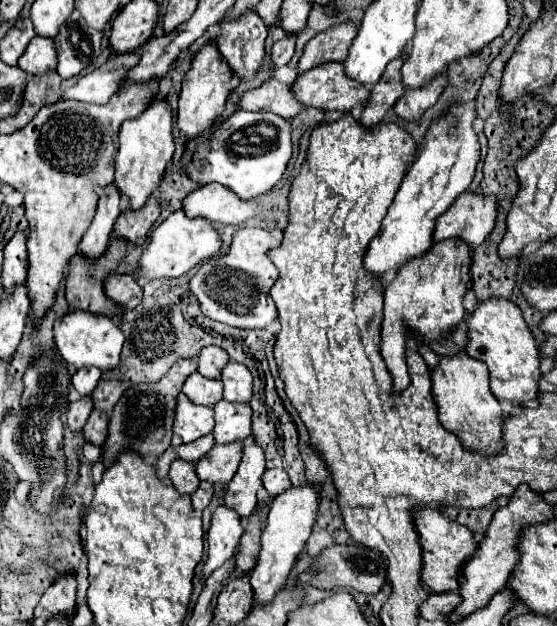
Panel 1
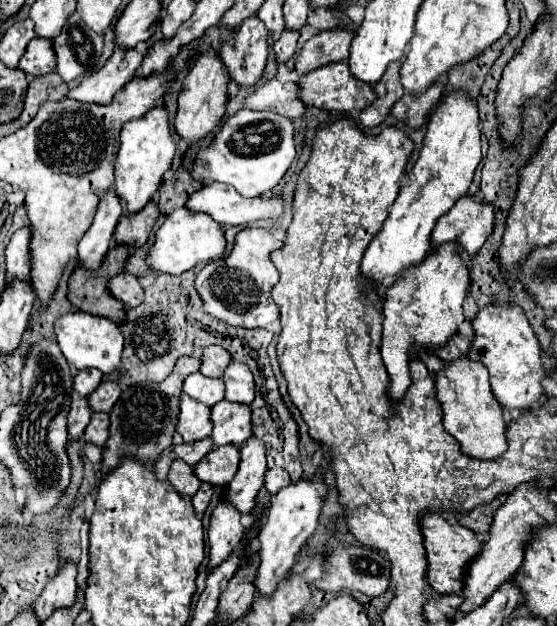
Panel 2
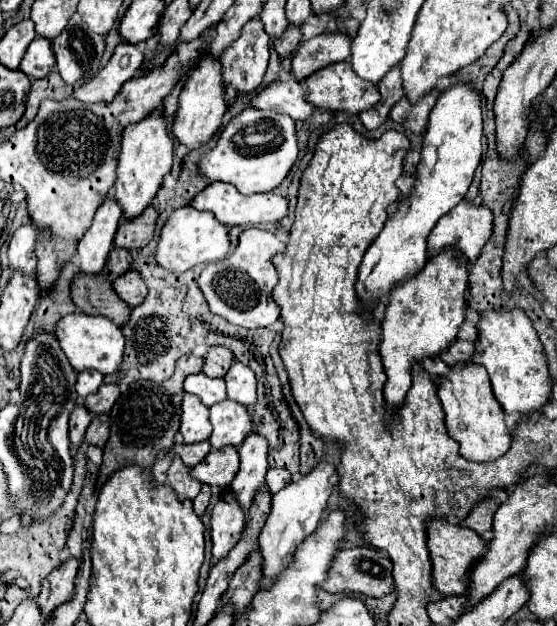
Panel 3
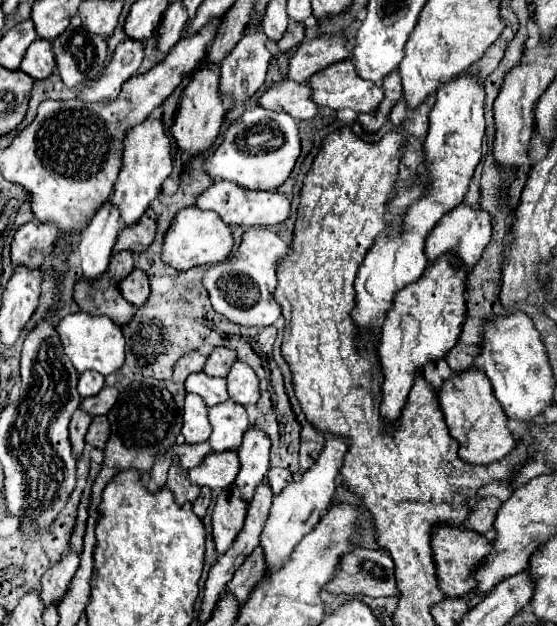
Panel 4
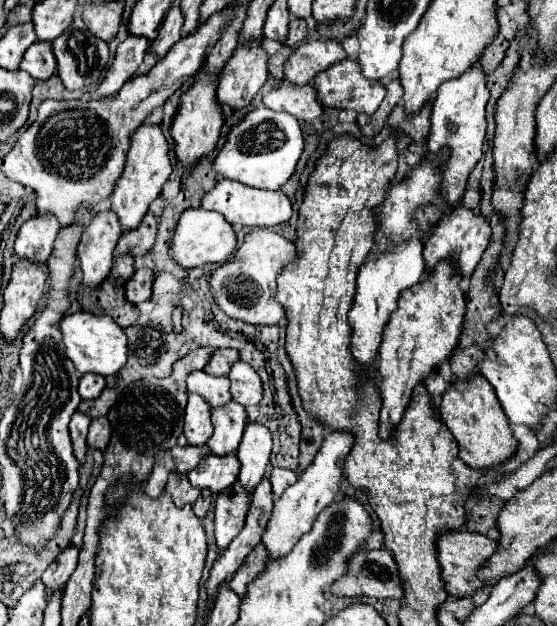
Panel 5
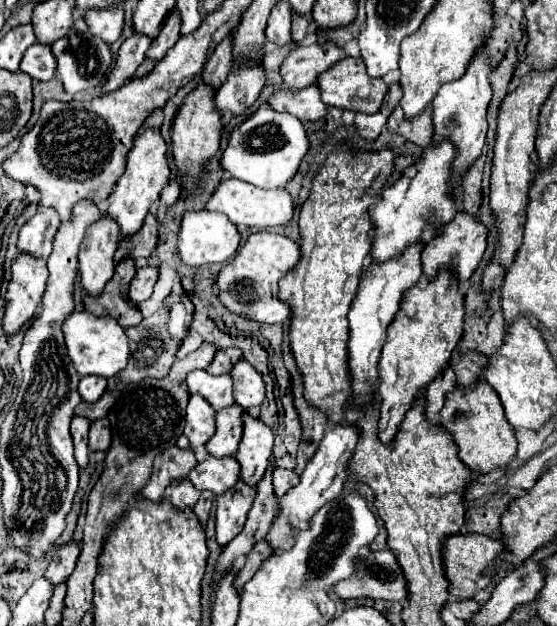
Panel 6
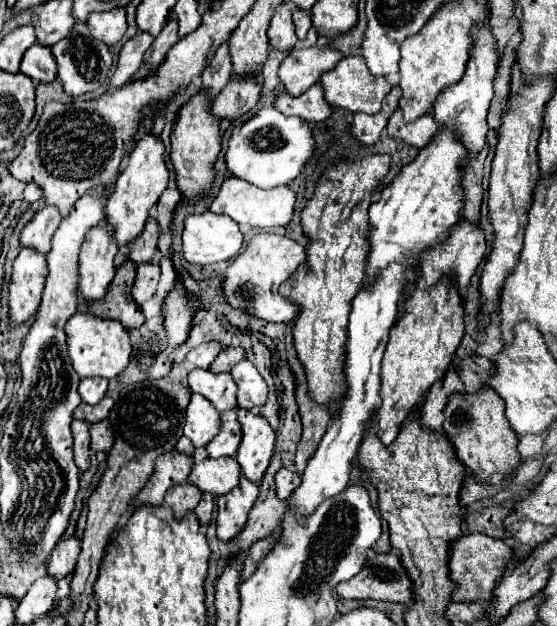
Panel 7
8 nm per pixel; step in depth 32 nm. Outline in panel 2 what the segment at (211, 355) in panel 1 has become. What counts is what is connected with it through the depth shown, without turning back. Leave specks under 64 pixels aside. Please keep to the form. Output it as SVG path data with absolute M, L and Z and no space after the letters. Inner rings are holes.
M208 346L202 354L202 368L200 372L208 378L222 378L226 366L232 362L232 356L222 346Z

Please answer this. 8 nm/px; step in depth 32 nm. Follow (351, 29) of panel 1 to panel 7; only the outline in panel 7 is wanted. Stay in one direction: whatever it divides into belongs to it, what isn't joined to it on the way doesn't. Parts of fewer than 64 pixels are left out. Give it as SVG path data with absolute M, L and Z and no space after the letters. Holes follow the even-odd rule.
M328 46L294 48L294 52L290 52L282 60L278 76L284 90L290 96L300 96L310 86L314 86L324 72L330 72L340 60L342 60L342 54Z

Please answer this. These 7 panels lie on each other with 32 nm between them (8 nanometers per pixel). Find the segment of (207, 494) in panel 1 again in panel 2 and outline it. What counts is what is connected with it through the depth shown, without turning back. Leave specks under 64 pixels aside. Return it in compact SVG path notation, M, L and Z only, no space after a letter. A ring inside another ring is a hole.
M202 484L200 490L196 492L196 496L192 498L192 502L194 502L194 510L196 510L198 516L204 514L204 510L206 510L208 504L210 504L210 498L212 498L212 486L210 486L210 484Z

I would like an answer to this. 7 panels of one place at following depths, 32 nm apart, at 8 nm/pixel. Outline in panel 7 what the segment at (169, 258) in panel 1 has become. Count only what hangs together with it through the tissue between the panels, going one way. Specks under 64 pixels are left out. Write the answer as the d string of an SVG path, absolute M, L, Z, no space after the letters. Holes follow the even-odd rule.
M204 212L188 216L182 234L184 258L192 264L214 264L234 258L244 244L244 236L234 220L222 214Z

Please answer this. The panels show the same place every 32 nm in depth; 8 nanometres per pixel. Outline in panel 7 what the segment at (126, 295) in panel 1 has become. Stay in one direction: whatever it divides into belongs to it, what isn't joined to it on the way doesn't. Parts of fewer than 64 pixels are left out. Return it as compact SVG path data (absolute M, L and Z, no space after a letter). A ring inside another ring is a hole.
M150 262L150 264L142 264L138 266L138 276L132 288L132 298L136 300L136 304L146 302L148 298L152 298L156 294L160 282L160 266Z

